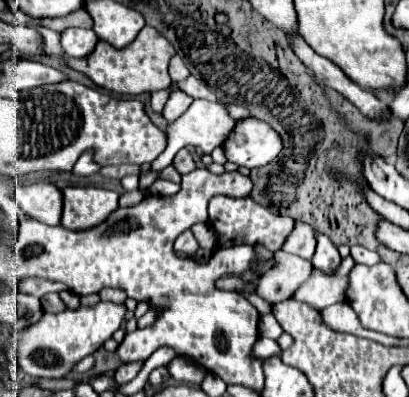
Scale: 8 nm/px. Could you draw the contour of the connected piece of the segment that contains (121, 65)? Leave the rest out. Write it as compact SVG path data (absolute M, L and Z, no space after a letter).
M144 27L138 37L124 49L116 49L110 43L98 41L96 51L92 55L86 55L84 59L68 59L64 55L64 63L74 69L84 73L94 85L122 93L122 95L140 95L140 93L150 93L158 89L166 89L170 85L170 75L168 75L168 61L174 55L174 47L164 39L154 27Z

